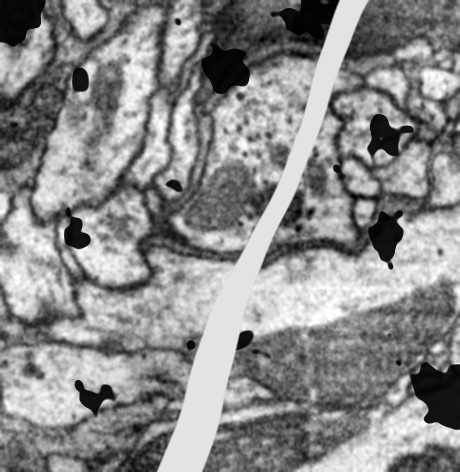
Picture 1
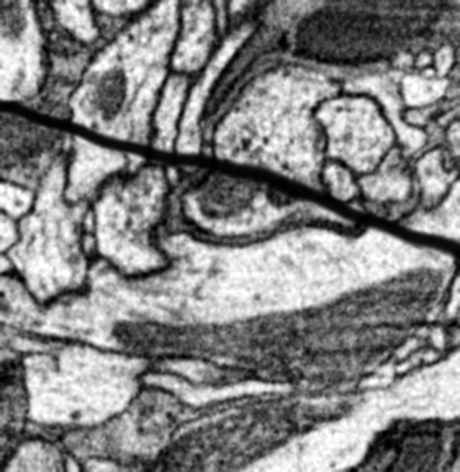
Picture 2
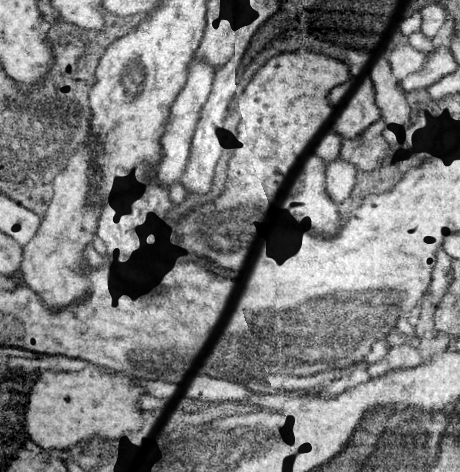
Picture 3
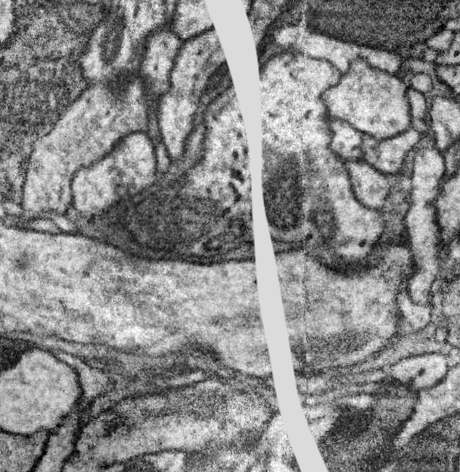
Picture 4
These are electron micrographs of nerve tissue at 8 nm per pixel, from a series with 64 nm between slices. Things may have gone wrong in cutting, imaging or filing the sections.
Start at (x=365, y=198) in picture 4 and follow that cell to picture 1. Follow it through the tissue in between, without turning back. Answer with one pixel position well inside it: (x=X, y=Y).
(x=365, y=208)

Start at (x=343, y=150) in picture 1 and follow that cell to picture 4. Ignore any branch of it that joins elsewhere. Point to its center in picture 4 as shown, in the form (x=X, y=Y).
(x=375, y=102)

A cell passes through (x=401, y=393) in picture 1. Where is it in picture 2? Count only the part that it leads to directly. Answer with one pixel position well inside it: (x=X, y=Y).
(x=385, y=375)

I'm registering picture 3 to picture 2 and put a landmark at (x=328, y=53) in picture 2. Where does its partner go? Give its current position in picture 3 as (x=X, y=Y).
(x=343, y=38)

